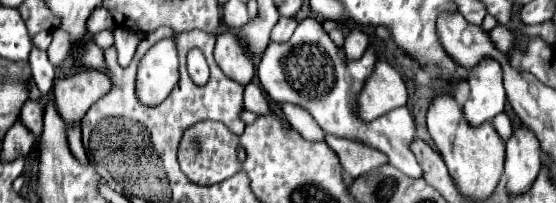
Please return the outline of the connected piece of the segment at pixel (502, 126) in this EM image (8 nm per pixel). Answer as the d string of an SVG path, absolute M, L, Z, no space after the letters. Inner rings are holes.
M500 112L494 120L492 120L492 124L494 124L494 128L496 128L496 132L504 138L504 140L508 140L508 136L512 134L512 124L510 124L510 118L508 118L508 114L506 112Z

